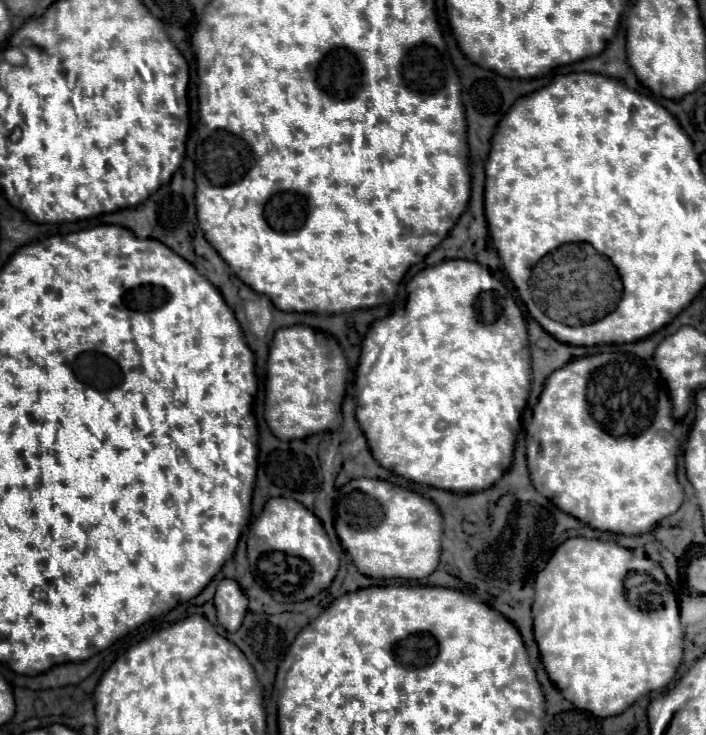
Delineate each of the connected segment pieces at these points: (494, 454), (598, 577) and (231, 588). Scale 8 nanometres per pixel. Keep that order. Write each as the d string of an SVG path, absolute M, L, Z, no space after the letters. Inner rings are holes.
M444 260L418 272L406 284L406 292L406 314L410 316L386 316L384 320L374 322L364 340L364 350L356 370L356 420L368 440L372 456L384 468L410 482L458 494L482 492L496 480L500 482L512 470L520 446L528 470L525 443L519 441L514 452L514 442L521 430L521 414L530 394L530 348L522 312L512 300L508 288L478 262Z
M570 538L558 546L546 568L536 576L534 590L534 638L540 648L542 664L562 696L576 704L576 708L600 718L616 716L648 692L668 686L674 678L684 650L678 600L662 566L648 558L644 549ZM630 576L634 576L634 584L628 582Z
M222 580L214 596L214 606L220 626L228 632L236 632L248 610L248 598L236 580Z

